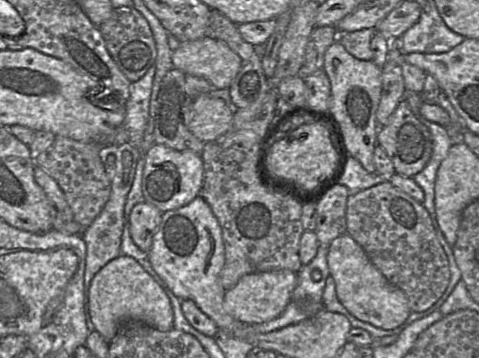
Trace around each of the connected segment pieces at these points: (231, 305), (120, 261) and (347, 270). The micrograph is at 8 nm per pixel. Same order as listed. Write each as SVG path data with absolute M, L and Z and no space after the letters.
M291 270L247 274L235 286L225 291L224 307L238 321L261 324L275 319L284 312L296 286L297 274Z
M121 254L109 261L95 274L89 288L88 305L95 330L107 342L126 321L141 322L162 332L173 328L174 314L167 294L136 259L127 255Z
M348 233L330 243L327 264L335 281L339 301L359 320L382 329L394 329L409 317L412 311L405 293L382 275L363 248Z

